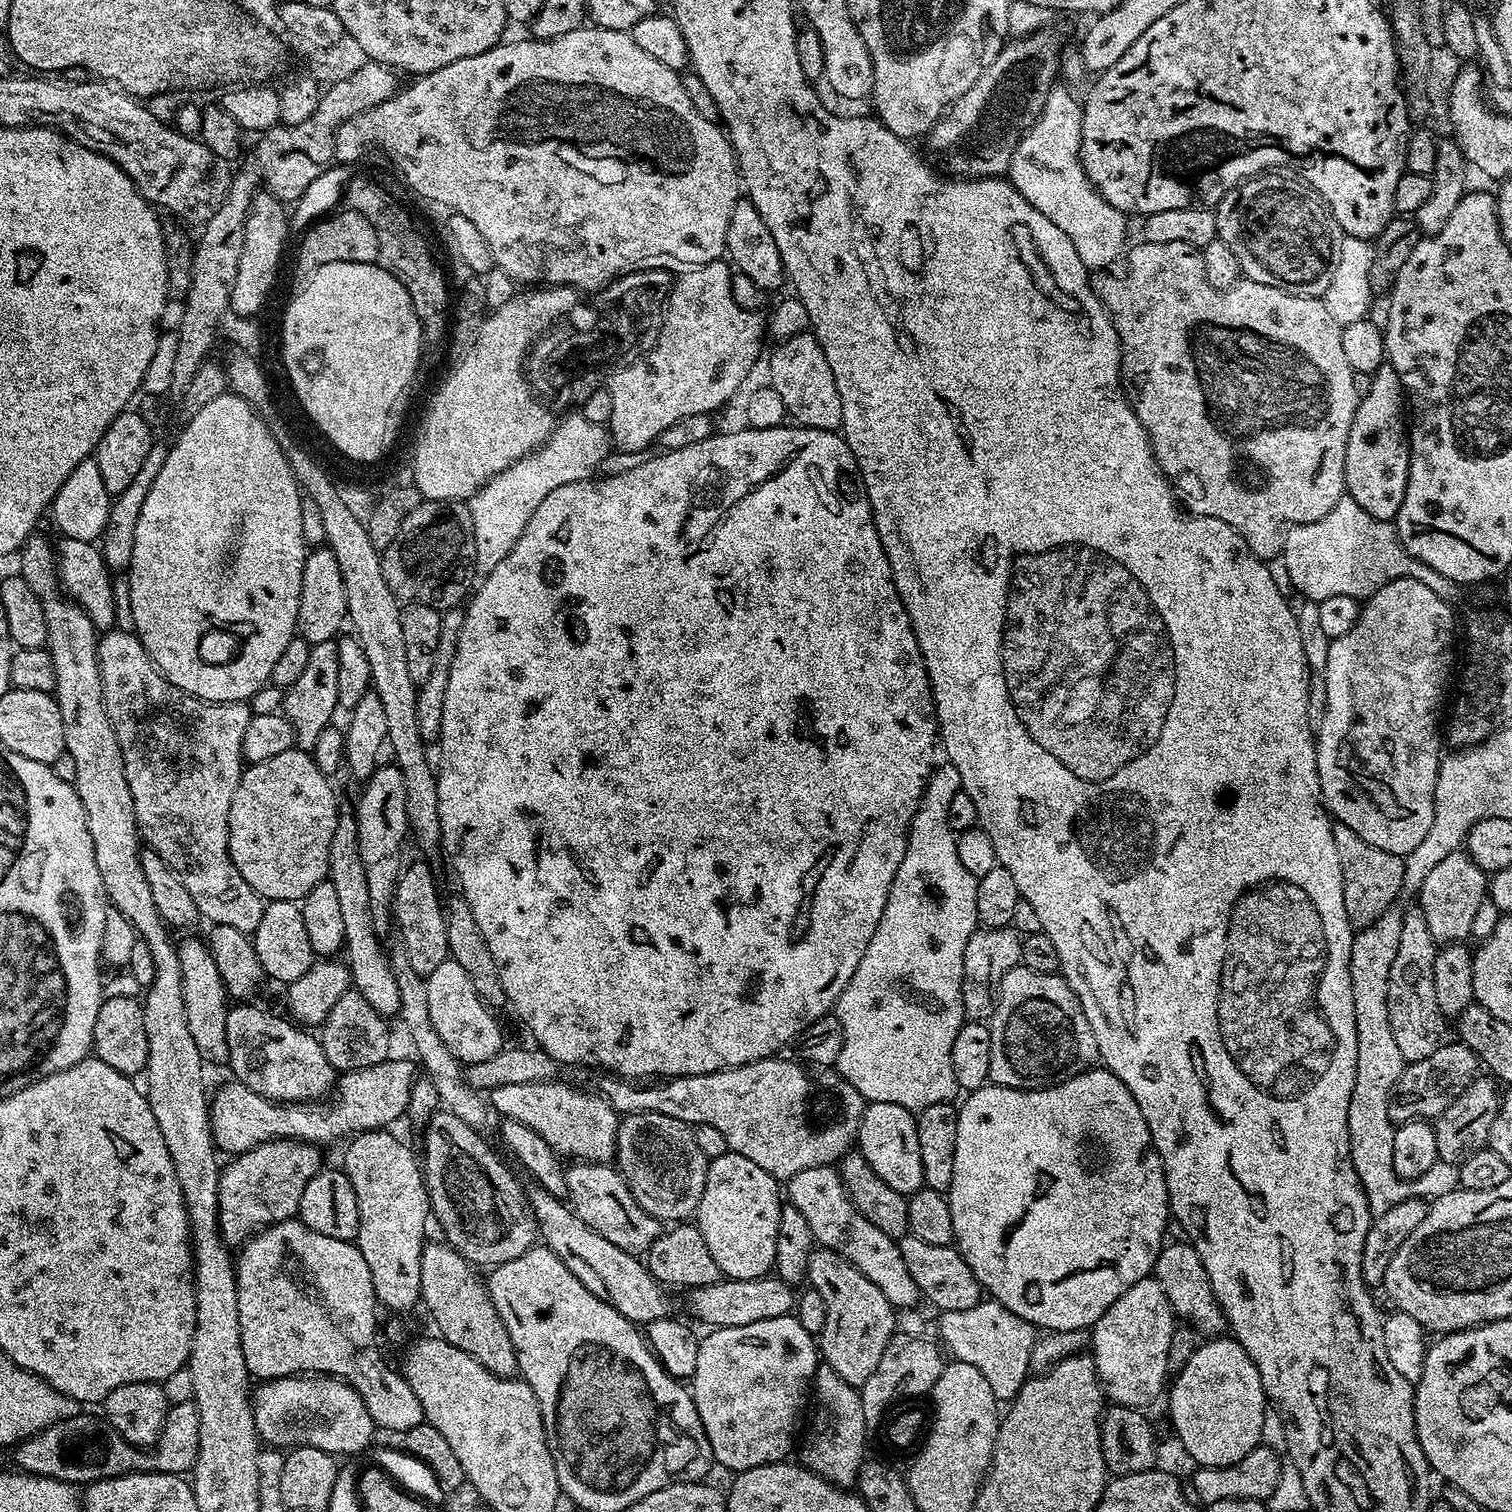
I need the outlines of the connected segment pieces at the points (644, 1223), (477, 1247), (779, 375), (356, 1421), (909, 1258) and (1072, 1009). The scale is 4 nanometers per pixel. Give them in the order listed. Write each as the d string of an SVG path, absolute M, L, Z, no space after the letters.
M572 1162L567 1165L564 1181L568 1187L567 1203L572 1211L594 1230L594 1234L602 1234L618 1246L618 1250L626 1250L633 1254L647 1253L648 1247L659 1238L662 1231L661 1221L655 1220L634 1198L634 1194L626 1186L623 1176L611 1163L590 1164Z
M446 1110L437 1111L423 1129L424 1156L422 1152L422 1173L424 1184L428 1187L428 1203L431 1215L440 1223L444 1231L443 1239L451 1244L457 1252L462 1253L469 1264L495 1266L505 1264L514 1258L522 1258L526 1250L534 1247L538 1240L536 1219L532 1207L528 1205L525 1189L520 1188L512 1172L492 1153L492 1148L483 1140L481 1133L475 1128L466 1126L462 1118L450 1114Z
M811 331L798 334L789 340L781 340L775 345L768 360L770 386L778 390L782 406L786 406L788 416L797 425L831 432L842 425L842 398L838 386L834 386L834 370L826 362L826 354Z
M301 1374L298 1376L283 1376L277 1380L265 1380L259 1385L260 1389L255 1389L252 1396L252 1413L254 1414L254 1422L256 1423L256 1432L260 1435L261 1441L265 1445L281 1450L291 1450L301 1444L306 1446L314 1446L318 1450L326 1450L337 1458L352 1458L355 1452L360 1452L372 1440L372 1435L377 1435L378 1429L375 1422L370 1418L370 1410L366 1410L366 1402L362 1402L362 1398L343 1380L334 1376L325 1376L323 1374Z
M911 1234L903 1236L898 1243L902 1262L906 1262L906 1270L910 1270L910 1278L914 1278L921 1297L941 1313L968 1310L982 1300L982 1289L974 1270L966 1266L955 1247L930 1246L930 1242L922 1242L922 1238L914 1238Z
M1023 966L1010 969L1002 978L1000 997L988 1029L988 1078L998 1088L1049 1088L1088 1071L1100 1060L1098 1042L1094 1042L1094 1030L1090 1030L1090 1022L1086 1022L1086 1014L1074 990L1060 974L1038 974L1038 970L1030 970Z

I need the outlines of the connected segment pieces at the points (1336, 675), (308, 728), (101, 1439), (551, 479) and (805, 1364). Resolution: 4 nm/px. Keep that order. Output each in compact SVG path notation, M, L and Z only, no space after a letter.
M1407 576L1398 578L1386 586L1382 586L1373 596L1363 601L1360 617L1348 634L1332 641L1330 655L1326 657L1326 706L1324 717L1318 722L1314 732L1316 741L1316 761L1318 762L1318 778L1320 792L1324 795L1324 806L1328 809L1333 821L1350 826L1358 838L1370 842L1370 846L1378 846L1378 850L1386 850L1395 856L1408 856L1426 833L1430 831L1430 822L1434 822L1434 786L1438 778L1442 751L1442 716L1440 720L1440 703L1444 700L1444 687L1448 684L1448 671L1452 668L1452 627L1456 620L1452 617L1453 605L1444 600L1426 582Z
M327 640L312 645L310 662L306 670L283 693L282 714L294 726L296 731L295 747L303 752L311 752L314 742L318 742L318 734L326 730L326 726L333 723L332 716L338 712L338 646L336 640Z
M185 1398L181 1404L173 1403L168 1409L168 1417L162 1426L160 1436L156 1443L151 1446L137 1446L129 1440L124 1440L118 1430L107 1420L96 1416L83 1416L77 1414L68 1420L60 1420L57 1424L51 1424L49 1428L42 1429L38 1434L21 1440L15 1445L17 1469L31 1472L34 1476L49 1476L55 1480L61 1480L73 1486L87 1486L95 1480L105 1480L115 1476L125 1476L135 1472L169 1472L175 1476L191 1473L196 1466L198 1458L198 1436L200 1430L200 1419L195 1403Z
M573 414L561 424L559 421L540 447L533 448L509 468L487 480L466 501L474 526L475 571L481 577L490 575L494 566L514 550L518 538L522 538L522 530L526 530L526 522L530 522L542 498L558 486L589 479L595 473L592 471L607 458L608 448L610 433L605 425L586 422L584 416Z
M792 1314L709 1332L712 1333L700 1340L698 1366L690 1381L690 1391L698 1418L702 1418L706 1438L710 1438L713 1461L719 1467L721 1464L729 1468L732 1474L745 1472L754 1466L781 1463L791 1448L793 1451L800 1407L804 1404L804 1395L807 1392L809 1395L818 1367L818 1344L813 1333L802 1330Z

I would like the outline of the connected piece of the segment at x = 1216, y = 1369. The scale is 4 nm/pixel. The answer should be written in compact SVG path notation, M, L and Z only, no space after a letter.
M1234 1338L1224 1339L1205 1339L1194 1350L1186 1366L1182 1366L1182 1370L1171 1377L1170 1387L1166 1392L1168 1416L1172 1419L1172 1428L1176 1431L1181 1446L1188 1451L1189 1458L1194 1462L1193 1465L1201 1468L1230 1466L1246 1458L1250 1450L1261 1447L1262 1444L1260 1435L1264 1432L1264 1408L1266 1409L1262 1378L1244 1347Z

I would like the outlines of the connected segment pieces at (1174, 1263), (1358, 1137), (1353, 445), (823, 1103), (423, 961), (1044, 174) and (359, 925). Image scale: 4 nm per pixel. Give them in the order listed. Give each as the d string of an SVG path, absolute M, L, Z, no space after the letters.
M1169 1243L1161 1249L1153 1268L1153 1277L1162 1286L1163 1293L1171 1304L1173 1313L1180 1319L1186 1319L1189 1325L1204 1336L1218 1336L1227 1327L1227 1317L1220 1308L1210 1286L1209 1276L1202 1266L1201 1258L1191 1243Z
M1393 906L1384 911L1369 928L1361 928L1353 935L1352 953L1350 954L1350 986L1354 990L1354 1022L1358 1038L1358 1070L1354 1078L1354 1094L1350 1098L1350 1114L1348 1115L1348 1133L1350 1134L1350 1154L1354 1162L1354 1170L1364 1187L1368 1205L1373 1214L1379 1214L1406 1202L1412 1197L1435 1198L1454 1191L1460 1183L1460 1169L1455 1164L1438 1162L1426 1170L1418 1178L1403 1180L1394 1172L1394 1134L1396 1128L1388 1113L1390 1094L1394 1090L1394 1082L1404 1073L1406 1061L1398 1051L1394 1042L1394 1030L1390 1030L1390 1014L1386 1010L1386 990L1390 990L1390 966L1394 966L1394 954L1398 954L1398 941L1402 935L1404 908Z
M1385 363L1377 372L1372 373L1373 386L1365 397L1360 398L1360 405L1356 408L1354 414L1354 422L1350 422L1350 434L1346 438L1346 466L1344 467L1344 490L1347 495L1354 498L1354 502L1358 502L1358 506L1362 506L1362 510L1366 510L1366 514L1370 514L1379 520L1389 522L1395 521L1398 510L1402 506L1402 498L1406 498L1406 482L1410 474L1410 440L1406 435L1406 393L1402 382L1398 378L1398 374L1392 368L1392 365Z
M769 1058L767 1060L759 1060L758 1062L750 1062L743 1064L737 1068L727 1068L721 1072L711 1072L710 1074L702 1074L701 1076L673 1076L671 1078L661 1079L659 1082L633 1082L625 1080L615 1074L604 1074L600 1080L599 1095L610 1102L610 1106L618 1114L631 1114L633 1112L653 1112L654 1114L666 1114L666 1118L678 1118L683 1124L695 1126L697 1124L705 1124L706 1126L715 1126L722 1133L722 1138L726 1138L729 1149L738 1154L742 1154L742 1158L750 1158L750 1162L758 1162L758 1166L762 1166L762 1170L766 1170L766 1174L770 1174L777 1182L787 1182L794 1174L798 1174L802 1170L810 1170L811 1168L822 1168L825 1166L835 1165L848 1155L850 1149L856 1144L856 1135L860 1129L862 1122L862 1114L864 1113L866 1102L862 1098L862 1094L858 1094L858 1090L854 1090L854 1086L850 1086L850 1082L846 1082L840 1077L839 1072L835 1070L820 1070L817 1076L811 1076L809 1069L805 1065L796 1063L791 1058Z
M410 863L401 871L396 882L396 891L392 900L392 919L394 928L400 931L399 939L406 950L406 958L410 958L410 966L419 974L427 978L442 962L450 959L448 955L448 939L446 938L445 905L440 904L440 892L436 889L436 876L432 873L433 865Z
M1053 87L1048 93L1040 117L1029 126L1018 142L1006 176L1018 190L1018 194L1022 194L1022 198L1026 198L1026 202L1030 202L1034 210L1038 210L1038 214L1046 214L1046 218L1050 218L1050 222L1054 222L1054 226L1058 226L1058 230L1062 230L1062 234L1066 234L1066 238L1074 242L1074 250L1078 250L1078 258L1082 258L1088 269L1104 270L1115 265L1112 263L1119 256L1121 259L1125 251L1124 239L1128 236L1128 224L1124 220L1127 219L1125 213L1110 206L1110 202L1106 202L1106 198L1102 198L1102 194L1098 194L1098 190L1090 182L1080 157L1084 109L1079 99L1076 100L1068 91L1060 87Z
M341 811L336 817L334 834L330 842L330 862L328 863L327 879L334 882L334 890L338 899L340 899L342 923L346 929L342 952L346 957L348 973L352 976L351 987L360 992L362 998L366 998L366 1002L370 1002L370 1006L374 1006L374 1010L378 1010L380 1016L385 1018L395 1017L400 1011L402 997L398 994L398 982L394 982L392 961L389 953L386 948L380 945L383 944L381 937L375 934L374 918L371 917L370 910L370 889L367 886L366 869L363 866L362 855L359 854L358 826L356 825L356 817L351 811Z

